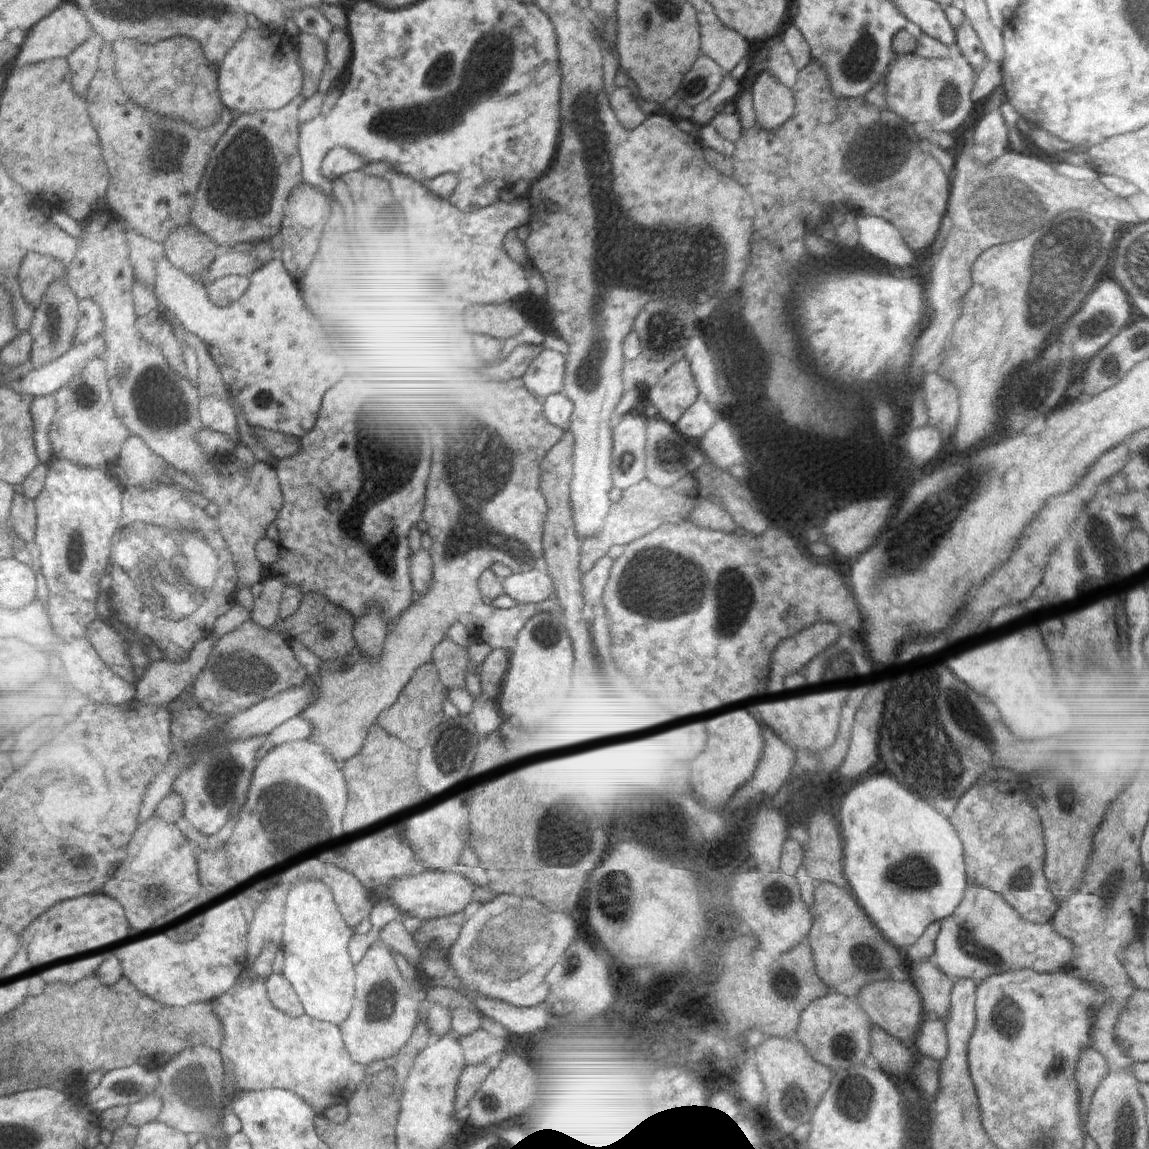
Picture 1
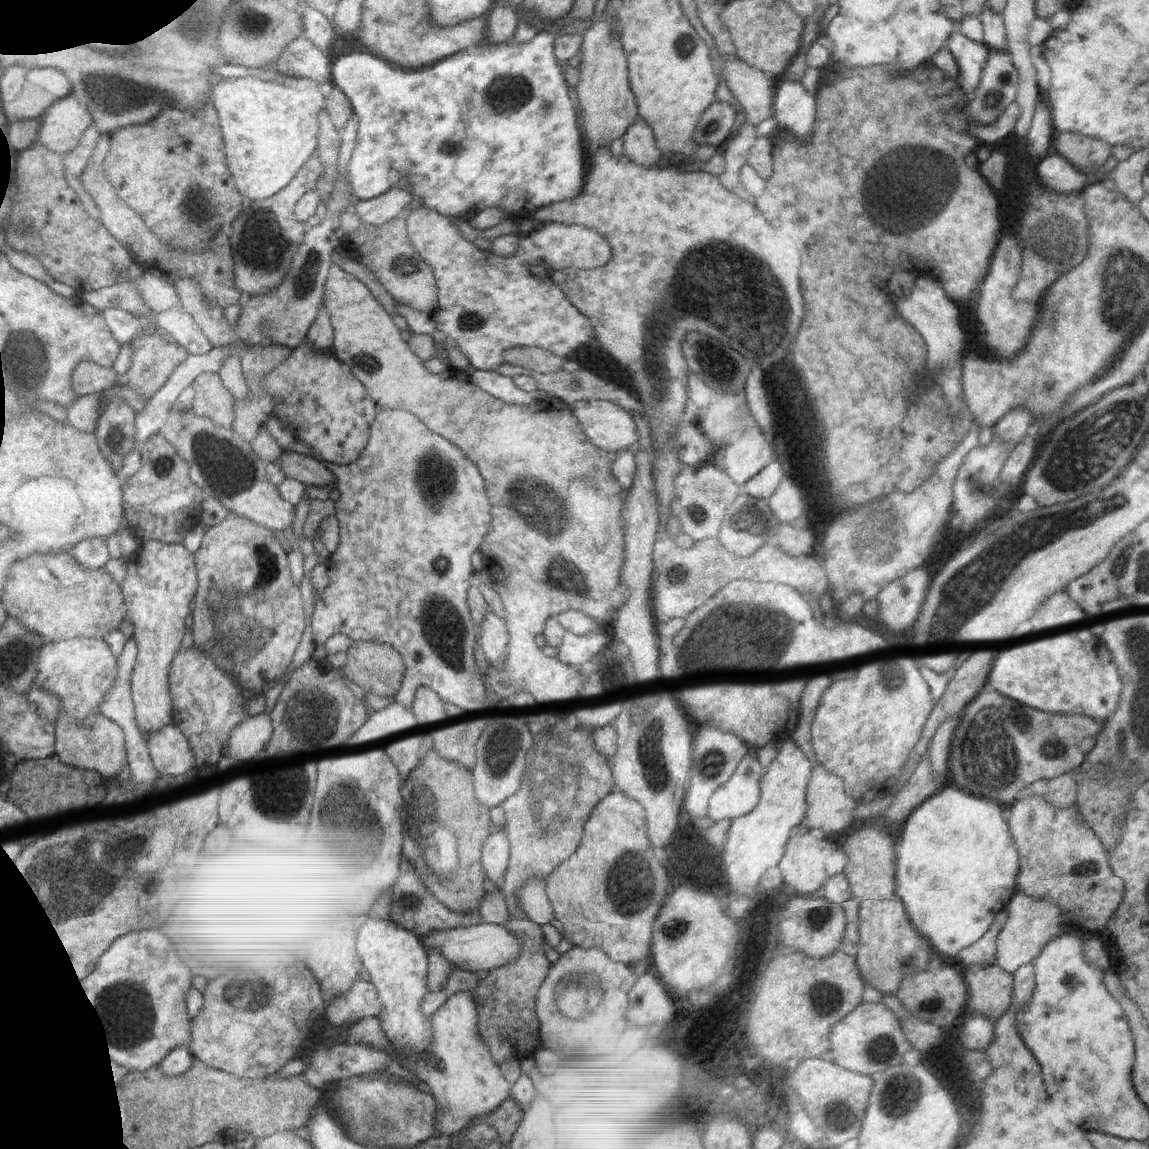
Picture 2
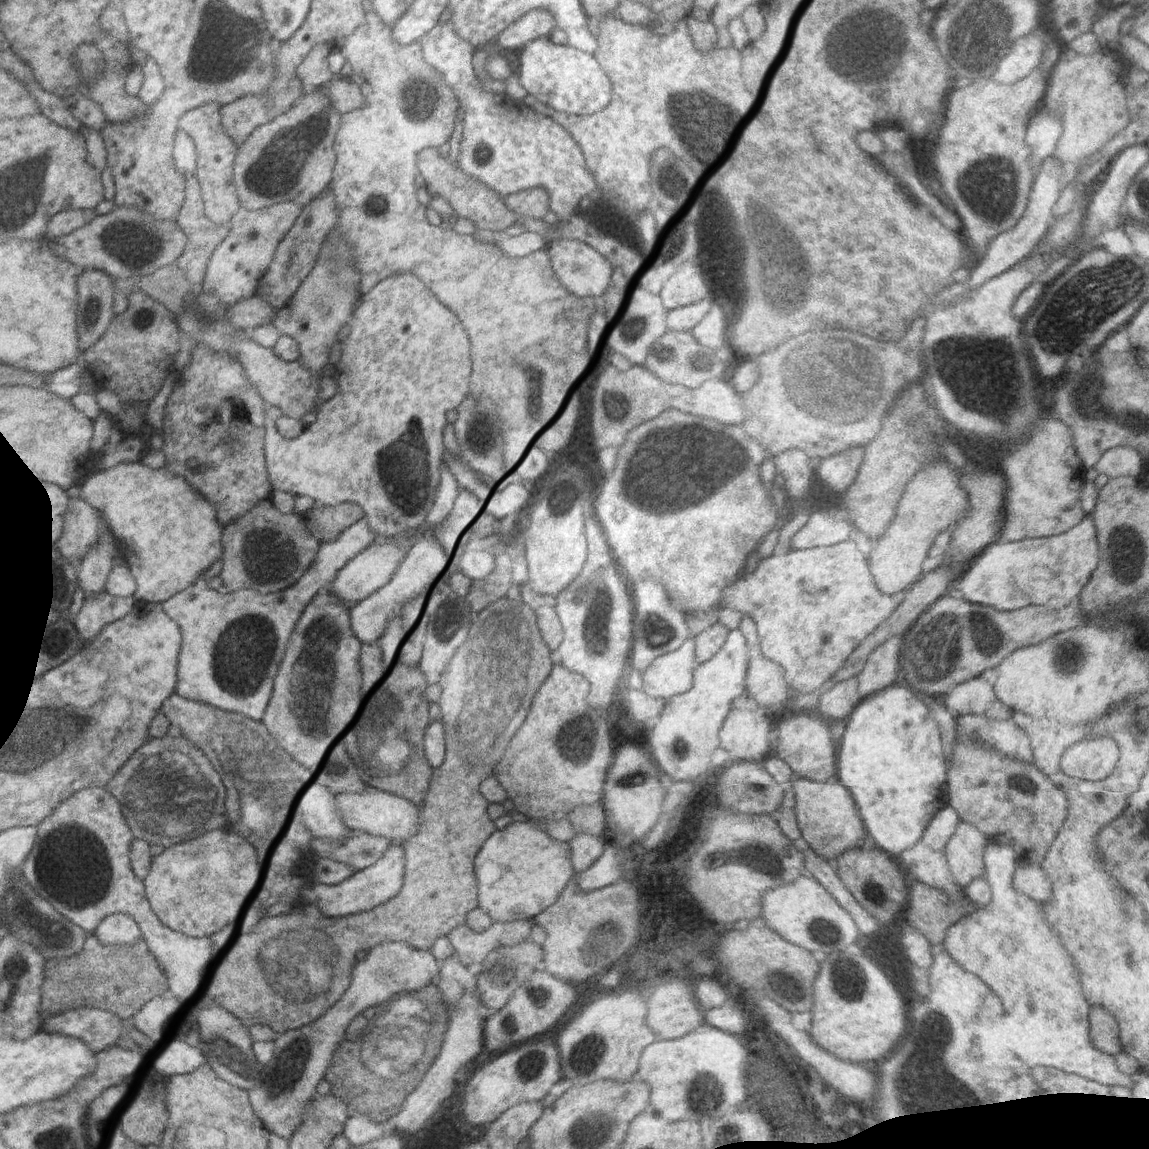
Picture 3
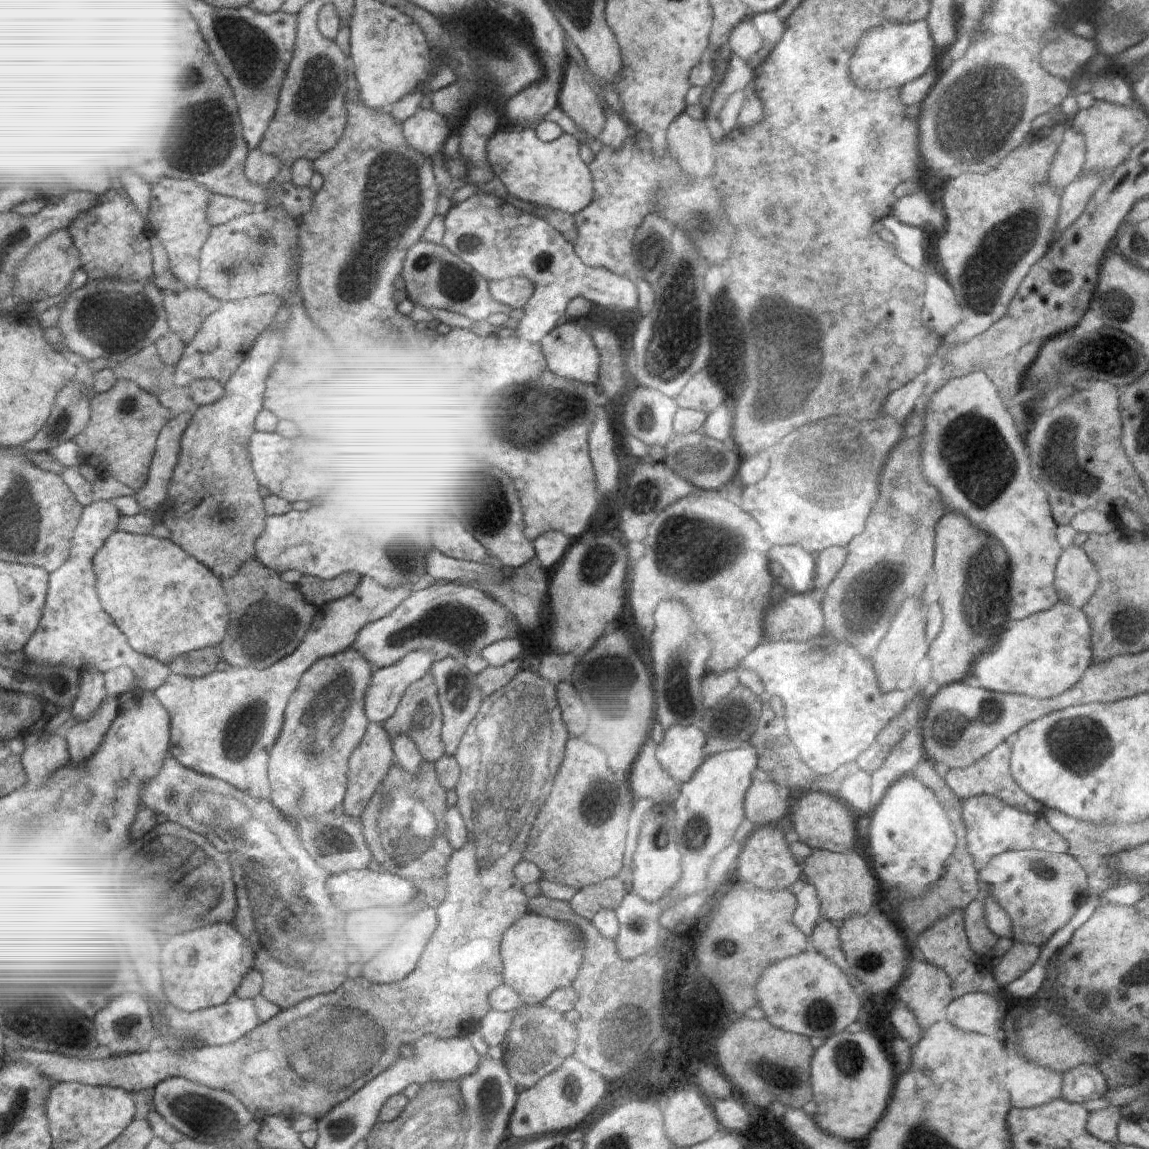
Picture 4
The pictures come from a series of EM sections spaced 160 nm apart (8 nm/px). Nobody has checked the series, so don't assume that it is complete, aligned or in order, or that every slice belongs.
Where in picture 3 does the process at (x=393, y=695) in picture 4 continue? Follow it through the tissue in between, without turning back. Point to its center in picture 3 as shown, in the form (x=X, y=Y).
(x=427, y=562)

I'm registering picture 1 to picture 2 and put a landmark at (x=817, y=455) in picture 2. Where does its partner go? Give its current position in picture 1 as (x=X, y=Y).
(x=746, y=398)

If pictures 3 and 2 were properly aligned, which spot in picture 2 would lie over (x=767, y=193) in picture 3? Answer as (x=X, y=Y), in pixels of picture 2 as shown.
(x=829, y=361)

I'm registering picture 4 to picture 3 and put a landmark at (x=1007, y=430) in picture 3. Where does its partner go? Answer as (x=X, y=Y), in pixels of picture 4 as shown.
(x=970, y=502)

